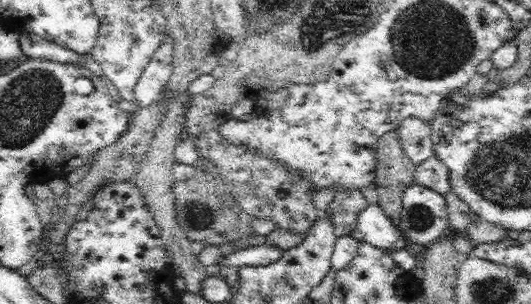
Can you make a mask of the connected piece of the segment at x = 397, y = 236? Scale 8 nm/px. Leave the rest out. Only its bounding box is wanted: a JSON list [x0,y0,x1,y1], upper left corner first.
[357,205,408,251]

